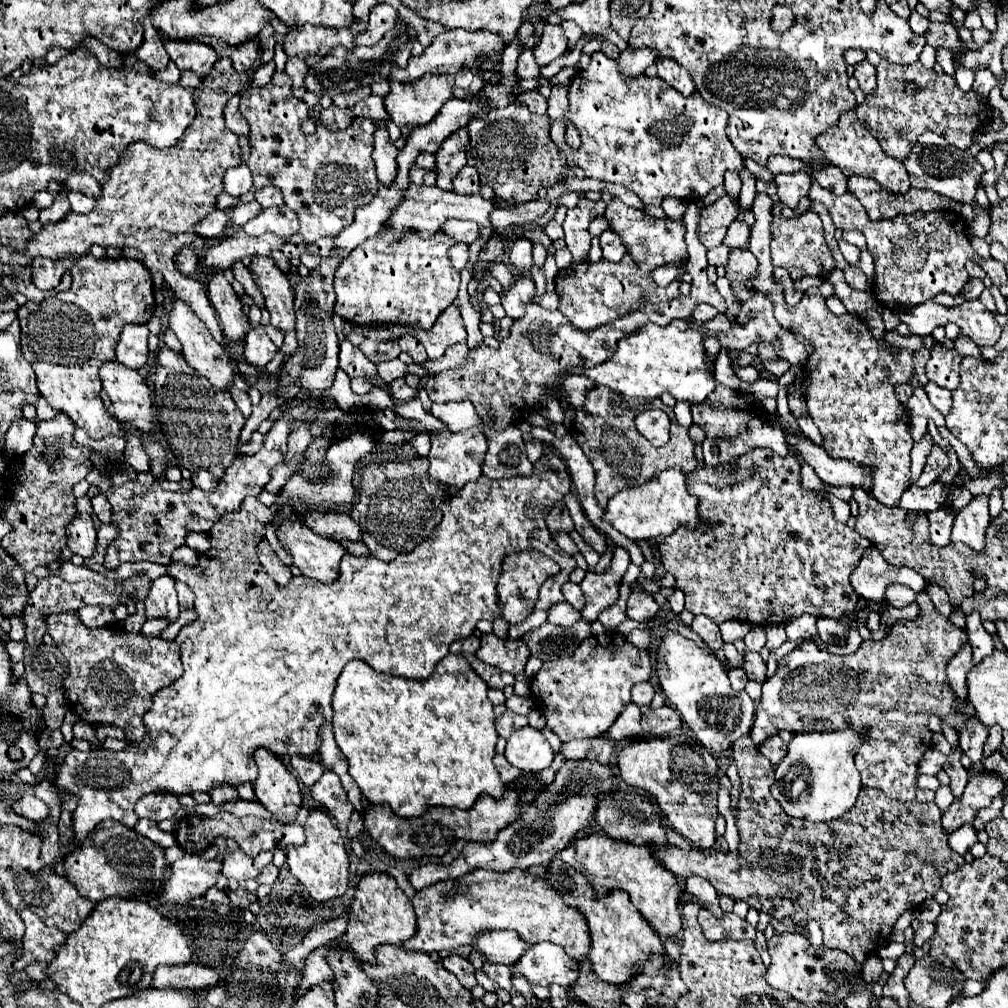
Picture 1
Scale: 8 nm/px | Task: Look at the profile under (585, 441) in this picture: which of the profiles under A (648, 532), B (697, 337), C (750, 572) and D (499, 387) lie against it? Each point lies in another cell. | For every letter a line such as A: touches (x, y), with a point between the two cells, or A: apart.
A: touches (645, 481)
B: touches (617, 394)
C: touches (693, 471)
D: touches (585, 398)

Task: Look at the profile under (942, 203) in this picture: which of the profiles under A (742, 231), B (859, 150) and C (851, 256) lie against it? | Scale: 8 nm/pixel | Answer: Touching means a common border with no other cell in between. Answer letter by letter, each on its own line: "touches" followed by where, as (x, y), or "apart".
A: apart
B: touches (879, 184)
C: apart

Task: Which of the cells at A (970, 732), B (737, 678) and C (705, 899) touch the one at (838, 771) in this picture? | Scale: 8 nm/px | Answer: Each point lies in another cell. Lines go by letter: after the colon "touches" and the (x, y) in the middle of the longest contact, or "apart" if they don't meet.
A: apart
B: apart
C: apart

